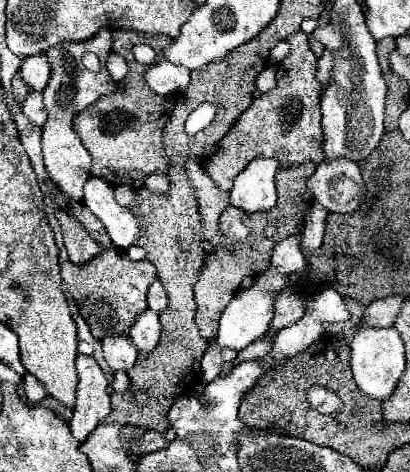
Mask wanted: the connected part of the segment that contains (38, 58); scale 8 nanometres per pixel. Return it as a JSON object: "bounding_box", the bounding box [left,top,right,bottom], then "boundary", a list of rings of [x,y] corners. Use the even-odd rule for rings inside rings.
{"bounding_box":[21,55,49,91],"boundary":[[[31,55],[31,57],[25,57],[23,63],[21,63],[21,79],[25,81],[25,85],[31,89],[31,91],[43,91],[45,85],[47,85],[47,79],[49,79],[49,63],[47,63],[47,57],[45,55]]]}

